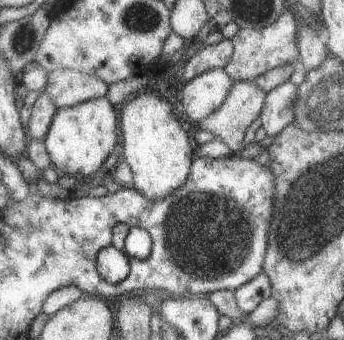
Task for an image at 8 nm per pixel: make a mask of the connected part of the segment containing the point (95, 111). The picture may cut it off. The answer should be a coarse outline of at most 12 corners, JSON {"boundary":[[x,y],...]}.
{"boundary":[[106,96],[58,110],[48,145],[59,172],[100,175],[118,141]]}

